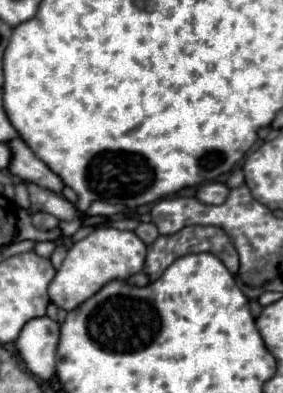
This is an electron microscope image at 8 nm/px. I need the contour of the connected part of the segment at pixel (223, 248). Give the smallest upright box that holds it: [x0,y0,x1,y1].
[144,226,238,282]

